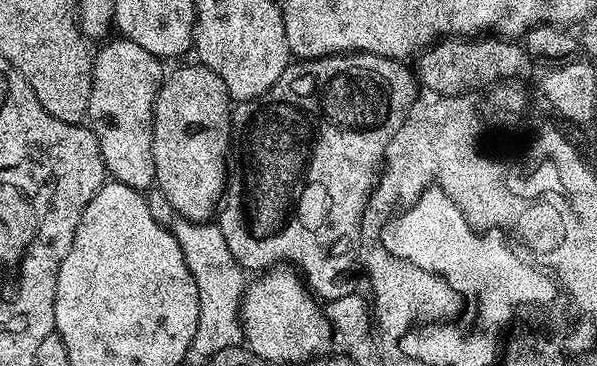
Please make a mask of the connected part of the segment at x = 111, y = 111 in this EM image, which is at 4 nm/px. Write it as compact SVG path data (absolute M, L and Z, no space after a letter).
M109 37L93 55L93 84L87 116L99 141L105 170L116 182L145 193L156 184L153 106L163 78L162 60L124 37Z

